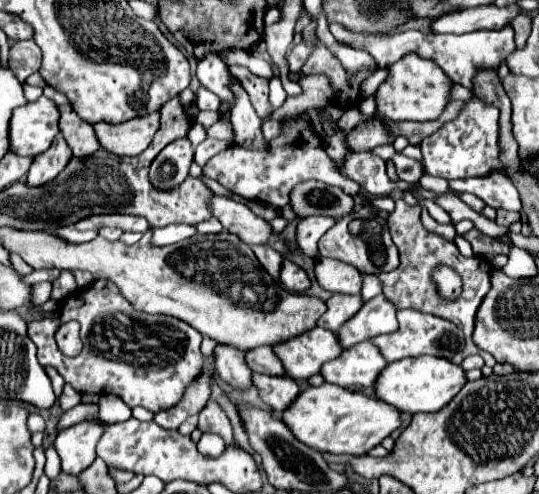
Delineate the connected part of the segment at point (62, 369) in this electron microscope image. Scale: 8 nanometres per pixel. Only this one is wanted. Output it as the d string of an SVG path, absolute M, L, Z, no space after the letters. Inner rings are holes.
M99 279L87 289L67 295L61 303L61 309L45 313L41 319L29 321L27 327L29 327L29 339L37 345L37 357L43 367L47 365L55 367L59 375L65 379L65 383L69 383L77 393L95 393L95 395L111 393L121 397L125 405L131 409L141 405L153 413L159 413L161 409L173 407L181 399L185 387L201 373L201 367L203 367L203 355L199 351L199 345L201 345L199 331L195 331L191 325L175 317L147 315L147 313L135 311L121 297L115 283L105 279ZM73 319L81 325L81 343L83 343L83 349L77 355L77 363L73 363L73 357L63 355L55 345L55 331L59 329L59 325Z

